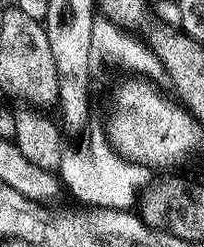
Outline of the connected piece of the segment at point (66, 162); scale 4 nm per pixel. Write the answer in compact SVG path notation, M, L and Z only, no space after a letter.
M102 134L91 138L86 144L74 148L65 147L58 171L61 183L82 202L82 204L112 209L131 209L137 203L137 196L152 179L147 165L134 164L123 159Z

